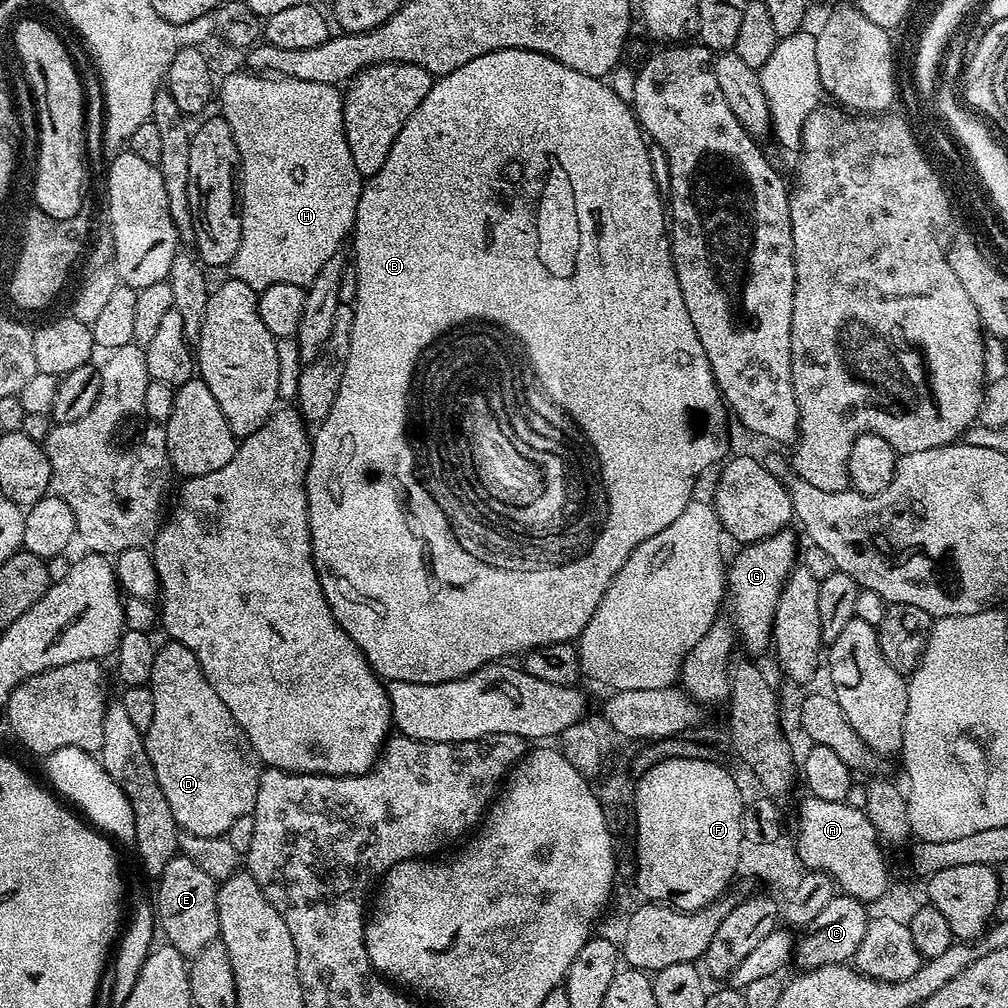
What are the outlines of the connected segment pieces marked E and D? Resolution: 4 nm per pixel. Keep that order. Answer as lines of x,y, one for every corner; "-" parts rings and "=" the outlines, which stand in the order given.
178,854
158,873
160,885
154,896
155,919
163,939
175,946
185,958
198,955
219,937
218,902
216,901
217,881
196,866
190,858
=
168,640
157,647
150,687
154,694
154,718
151,720
147,732
144,733
144,745
150,754
154,774
158,774
158,786
162,786
162,794
166,794
166,802
170,802
170,810
174,813
176,826
195,836
224,836
230,830
230,826
234,826
234,822
238,822
238,818
251,816
252,810
256,806
262,771
260,755
246,738
242,726
238,726
238,722
234,722
234,714
230,714
230,710
226,710
226,702
222,702
222,698
218,698
218,694
214,694
214,686
210,686
210,682
206,682
206,674
202,674
202,666
198,662
198,658
186,645
179,644
176,640

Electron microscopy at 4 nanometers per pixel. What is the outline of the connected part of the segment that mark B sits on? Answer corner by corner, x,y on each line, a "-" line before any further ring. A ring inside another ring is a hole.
507,48
490,54
482,54
478,58
470,58
470,62
466,62
466,66
458,66
458,70
450,70
450,74
439,77
433,83
430,94
426,94
426,98
422,98
418,110
414,110
414,114
410,114
410,118
406,118
406,126
402,126
402,130
398,130
398,138
394,138
394,146
390,146
390,154
386,154
386,162
382,162
382,170
378,170
378,174
367,177
363,181
358,198
356,223
353,224
350,233
350,245
352,244
352,252
356,255
356,261
354,261
356,302
352,309
350,354
344,363
342,386
338,386
338,398
334,398
334,406
330,406
330,414
326,414
326,418
320,421
311,437
312,453
308,463
308,477
304,483
304,489
308,499
308,514
324,514
324,508
328,508
328,504
342,504
342,514
344,514
346,522
350,524
350,528
310,526
312,561
316,567
324,597
334,618
342,626
342,630
346,630
346,634
350,634
350,638
362,650
362,654
368,659
368,665
376,671
376,675
385,681
441,684
442,682
450,682
454,678
462,678
487,664
495,664
505,658
516,658
523,653
533,652
536,648
575,641
582,634
589,615
594,610
598,610
598,602
602,602
602,594
606,594
606,590
618,574
618,570
622,570
622,566
626,566
626,558
630,558
630,554
634,554
634,550
642,542
646,542
646,538
654,538
654,534
658,534
658,530
670,526
670,522
674,522
674,518
678,518
682,514
682,510
686,510
686,506
693,503
692,487
695,486
696,479
711,464
717,463
716,465
719,465
729,455
728,420
730,421
730,412
724,403
724,397
720,394
720,387
716,385
712,367
706,358
706,350
702,350
698,330
694,330
694,322
690,322
690,314
686,314
686,302
682,302
682,290
678,286
678,274
674,270
674,262
672,261
672,241
669,229
666,227
666,204
662,199
661,188
654,182
654,170
650,170
649,147
650,144
645,137
644,129
636,121
636,114
632,111
629,101
618,98
618,94
614,94
611,83
605,82
599,76
578,74
578,70
570,70
570,66
562,66
562,62
541,52
-
469,322
497,324
498,327
511,333
520,341
521,349
530,361
528,376
532,376
532,384
536,384
536,392
540,392
540,396
544,396
544,400
548,400
548,404
552,404
552,408
556,408
556,412
560,412
560,416
564,416
564,420
568,420
568,428
572,428
572,432
576,432
576,436
580,436
580,440
584,440
584,448
588,448
588,456
592,456
592,464
596,464
596,484
600,484
600,512
568,512
568,516
564,516
564,528
568,528
568,532
564,532
564,528
508,528
508,524
500,524
500,520
488,520
488,516
480,516
480,520
472,520
472,516
452,516
452,512
448,512
448,508
444,508
444,504
440,504
440,500
436,500
436,492
432,492
432,456
428,456
428,452
424,452
424,456
420,456
420,448
416,448
416,396
420,396
420,392
424,392
424,379
426,378
424,371
427,369
420,353
444,333

